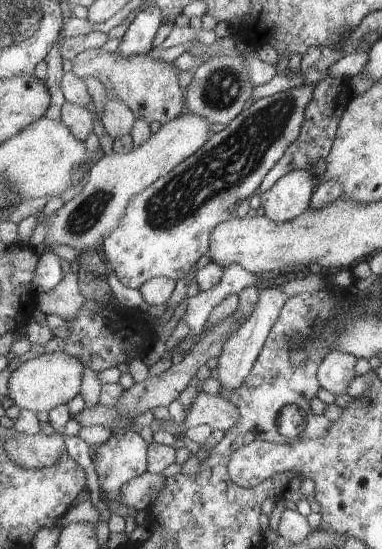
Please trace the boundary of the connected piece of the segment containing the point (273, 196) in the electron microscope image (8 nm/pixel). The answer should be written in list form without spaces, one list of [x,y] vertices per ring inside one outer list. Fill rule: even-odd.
[[[295,170],[282,177],[270,190],[260,192],[265,215],[279,223],[298,218],[311,207],[319,180],[308,170]]]

